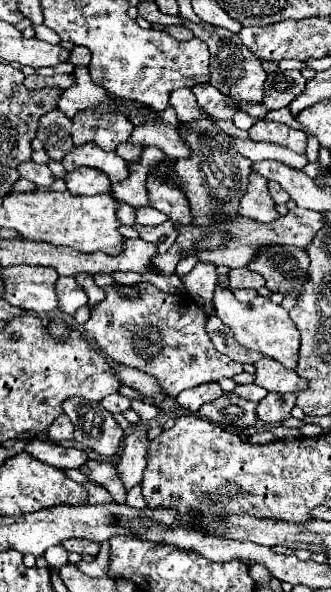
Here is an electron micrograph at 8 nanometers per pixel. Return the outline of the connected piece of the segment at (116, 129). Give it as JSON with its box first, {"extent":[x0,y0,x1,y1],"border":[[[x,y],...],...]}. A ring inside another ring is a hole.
{"extent":[72,110,134,150],"border":[[[82,110],[72,118],[72,140],[74,146],[96,142],[104,150],[116,150],[120,142],[126,142],[132,134],[134,124],[120,110],[96,112]]]}

